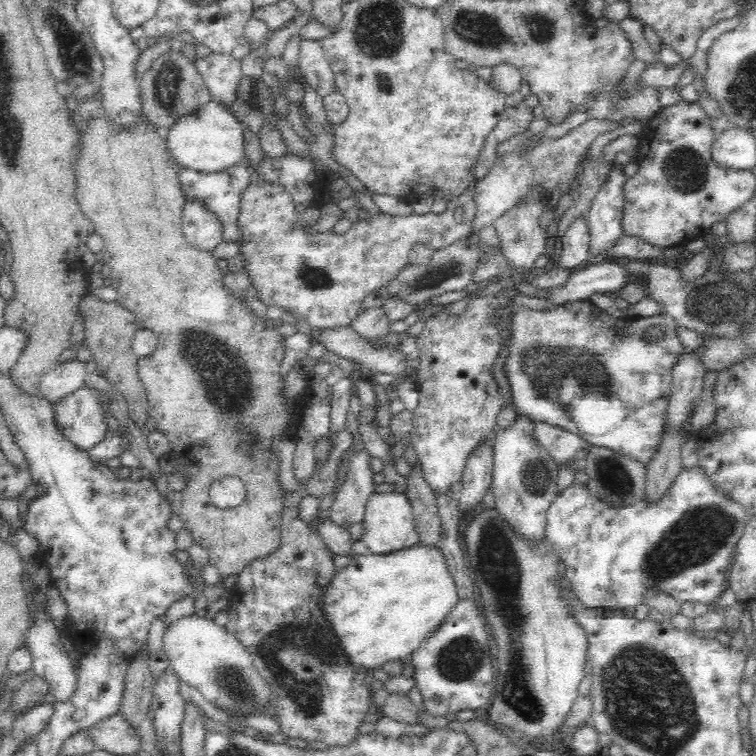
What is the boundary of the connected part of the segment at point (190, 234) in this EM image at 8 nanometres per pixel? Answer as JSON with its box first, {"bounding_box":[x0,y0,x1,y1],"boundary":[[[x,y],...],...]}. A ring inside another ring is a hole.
{"bounding_box":[182,202,224,253],"boundary":[[[185,202],[182,210],[182,226],[187,242],[198,250],[209,253],[224,241],[222,223],[199,202]]]}

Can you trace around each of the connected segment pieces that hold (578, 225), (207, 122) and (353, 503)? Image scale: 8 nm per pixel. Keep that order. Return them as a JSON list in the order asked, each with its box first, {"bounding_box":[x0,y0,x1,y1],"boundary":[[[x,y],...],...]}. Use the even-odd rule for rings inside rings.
[{"bounding_box":[554,215,589,270],"boundary":[[[580,215],[572,222],[572,226],[560,235],[560,245],[562,252],[560,252],[560,259],[554,262],[554,266],[562,270],[571,270],[582,266],[586,260],[589,259],[588,245],[589,232],[586,221],[586,215]]]},{"bounding_box":[164,99,244,171],"boundary":[[[211,99],[184,113],[164,132],[168,152],[178,163],[198,171],[217,171],[238,162],[244,154],[243,124],[226,103]]]},{"bounding_box":[330,446,375,530],"boundary":[[[364,446],[354,448],[348,458],[346,480],[330,508],[330,519],[340,528],[348,530],[354,524],[362,523],[366,502],[375,492],[374,470],[370,464],[372,458]]]}]

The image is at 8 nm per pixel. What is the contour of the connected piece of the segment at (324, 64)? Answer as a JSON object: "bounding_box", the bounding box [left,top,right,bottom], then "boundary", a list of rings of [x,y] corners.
{"bounding_box":[298,36,337,96],"boundary":[[[298,36],[299,56],[298,68],[306,85],[318,96],[330,96],[337,92],[337,79],[325,58],[321,40]]]}

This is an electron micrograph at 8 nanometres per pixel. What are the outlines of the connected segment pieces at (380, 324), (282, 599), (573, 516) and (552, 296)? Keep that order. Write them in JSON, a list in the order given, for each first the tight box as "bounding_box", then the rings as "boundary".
[{"bounding_box":[350,306,391,344],"boundary":[[[381,306],[360,310],[350,325],[364,340],[377,344],[382,336],[388,336],[390,324],[391,320]]]},{"bounding_box":[224,490,373,745],"boundary":[[[301,490],[289,494],[286,492],[285,497],[285,510],[283,511],[281,529],[280,529],[280,546],[272,552],[272,554],[264,558],[256,558],[252,562],[248,563],[238,575],[236,584],[228,590],[228,608],[227,613],[229,620],[225,625],[224,629],[231,634],[238,642],[240,642],[243,649],[246,650],[247,656],[251,658],[251,666],[255,672],[259,674],[267,684],[267,690],[269,690],[269,697],[258,707],[255,712],[256,714],[262,714],[271,716],[280,724],[280,732],[290,736],[292,738],[303,738],[305,740],[316,740],[323,742],[327,745],[347,745],[350,739],[353,739],[354,735],[358,734],[358,728],[365,720],[365,714],[373,710],[371,699],[372,687],[366,684],[364,680],[364,674],[358,672],[356,668],[351,668],[345,660],[345,656],[341,652],[341,648],[336,643],[337,638],[331,634],[330,626],[326,623],[326,619],[322,617],[322,611],[319,609],[319,594],[323,590],[323,586],[331,579],[333,572],[335,571],[334,566],[334,555],[324,544],[322,536],[318,533],[316,526],[302,522],[298,518],[298,504],[300,504],[300,498],[303,492]]]},{"bounding_box":[546,466,749,608],"boundary":[[[694,466],[691,469],[683,469],[681,474],[676,478],[674,485],[671,490],[667,493],[667,496],[663,498],[661,502],[654,505],[648,505],[646,501],[642,500],[633,506],[626,506],[620,509],[610,509],[608,505],[598,501],[598,498],[592,497],[586,486],[584,484],[573,483],[568,488],[563,490],[555,500],[552,502],[550,508],[548,508],[547,513],[547,524],[546,524],[546,539],[548,543],[552,545],[554,549],[554,555],[560,559],[563,565],[563,573],[565,574],[566,580],[570,582],[573,593],[578,597],[578,600],[588,608],[627,608],[628,606],[638,606],[638,604],[643,604],[642,595],[644,589],[660,589],[666,591],[666,594],[672,595],[672,597],[679,600],[682,604],[686,601],[694,603],[710,604],[713,602],[716,596],[722,593],[724,590],[722,584],[724,580],[728,579],[728,570],[731,563],[732,552],[736,548],[736,544],[740,541],[743,536],[743,530],[746,524],[749,522],[749,517],[746,515],[746,511],[730,501],[730,498],[724,497],[720,493],[714,491],[714,487],[708,483],[706,475],[699,466]]]},{"bounding_box":[543,262,649,304],"boundary":[[[604,262],[591,264],[584,269],[572,273],[572,277],[563,288],[546,290],[543,298],[552,304],[582,301],[592,294],[615,295],[618,290],[624,289],[630,282],[646,285],[649,274],[646,271],[628,271],[626,263]]]}]

